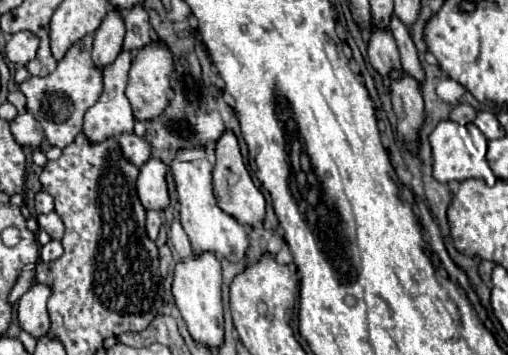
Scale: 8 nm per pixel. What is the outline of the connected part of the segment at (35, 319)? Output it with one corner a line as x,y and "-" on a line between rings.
38,278
32,280
30,288
18,300
18,320
22,330
30,332
34,338
40,338
50,328
50,318
46,310
46,302
52,294
52,286
40,282

